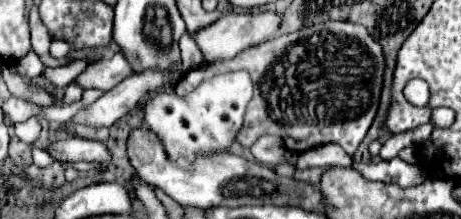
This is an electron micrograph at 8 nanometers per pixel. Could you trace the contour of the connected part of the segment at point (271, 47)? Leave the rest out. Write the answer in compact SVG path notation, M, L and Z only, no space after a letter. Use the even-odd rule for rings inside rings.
M343 20L315 24L293 34L283 34L269 42L249 46L233 60L217 60L187 72L175 86L179 96L191 92L201 80L219 72L247 70L253 72L255 96L237 142L251 148L263 134L279 134L293 152L335 142L353 156L361 144L361 136L371 128L383 88L385 54L381 44L369 36L361 24ZM333 72L333 74L329 74ZM329 76L337 76L333 82Z

